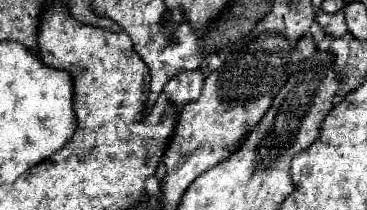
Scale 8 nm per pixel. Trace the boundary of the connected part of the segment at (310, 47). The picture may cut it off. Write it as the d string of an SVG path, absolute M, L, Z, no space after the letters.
M300 38L298 44L296 44L296 52L302 56L302 58L310 58L316 50L316 44L312 38Z

